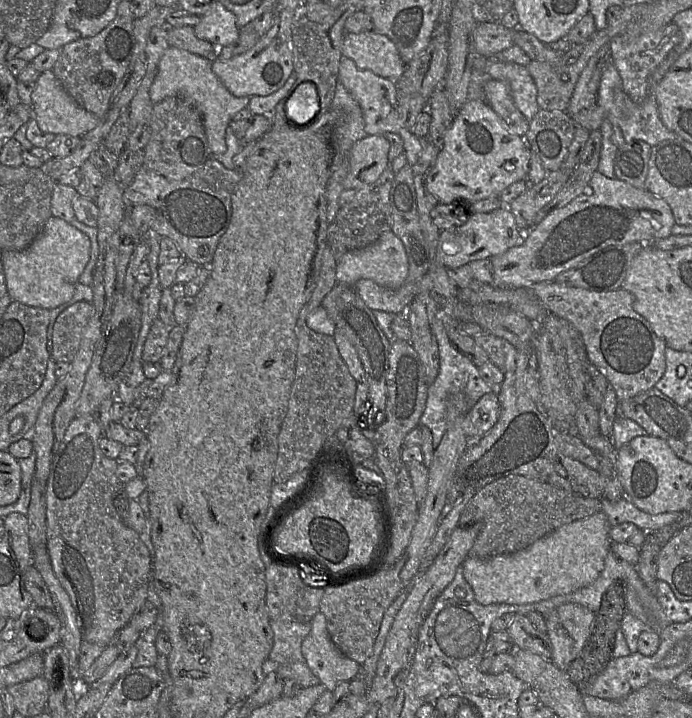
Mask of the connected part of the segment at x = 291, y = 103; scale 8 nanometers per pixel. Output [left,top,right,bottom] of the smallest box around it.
[284,81,319,126]

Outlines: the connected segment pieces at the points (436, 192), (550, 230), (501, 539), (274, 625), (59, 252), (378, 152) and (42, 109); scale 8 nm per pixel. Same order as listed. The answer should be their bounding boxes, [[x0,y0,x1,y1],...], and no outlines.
[[427,100,531,209],[490,171,674,288],[459,474,601,558],[269,619,320,688],[1,216,91,310],[342,135,390,191],[32,70,102,137]]

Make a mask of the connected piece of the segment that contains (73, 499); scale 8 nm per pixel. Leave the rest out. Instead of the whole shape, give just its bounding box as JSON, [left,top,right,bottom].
[46,415,152,647]

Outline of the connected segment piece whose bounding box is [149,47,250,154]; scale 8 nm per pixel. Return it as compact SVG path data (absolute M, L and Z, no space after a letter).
M169 47L159 61L149 94L153 104L167 97L181 97L190 102L201 114L211 153L220 154L226 151L225 133L233 115L248 106L250 97L233 96L212 72L212 60Z

